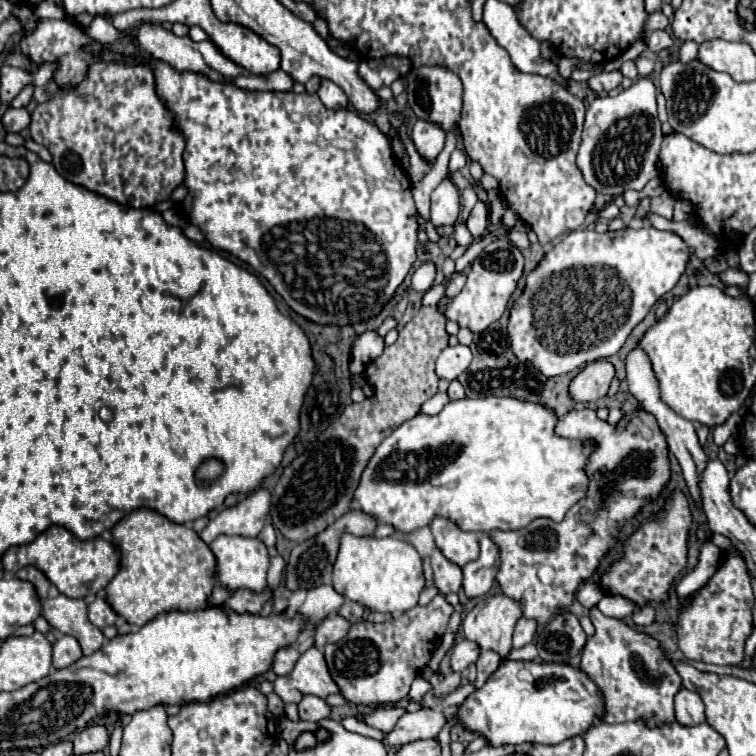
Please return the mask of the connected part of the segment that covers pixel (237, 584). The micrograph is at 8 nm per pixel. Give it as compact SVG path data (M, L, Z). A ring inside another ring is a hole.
M219 536L209 544L211 552L215 554L217 566L215 566L215 580L227 588L229 592L237 592L241 588L249 588L251 592L263 592L267 588L265 576L269 568L269 556L267 548L257 538L243 538L243 536Z

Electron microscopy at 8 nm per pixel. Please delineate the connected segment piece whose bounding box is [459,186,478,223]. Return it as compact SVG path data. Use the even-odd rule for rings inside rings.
M469 186L462 191L462 197L464 200L464 205L460 212L459 220L466 223L473 206L478 201L478 196L475 189L472 186Z

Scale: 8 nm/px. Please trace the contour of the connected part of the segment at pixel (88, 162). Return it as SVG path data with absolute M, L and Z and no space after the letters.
M95 62L87 78L75 90L59 92L53 100L39 104L31 114L31 138L43 144L51 156L55 170L75 186L83 186L99 196L105 196L121 206L145 208L169 198L183 182L183 148L185 140L173 128L173 114L161 104L155 94L155 78L147 66L135 62Z

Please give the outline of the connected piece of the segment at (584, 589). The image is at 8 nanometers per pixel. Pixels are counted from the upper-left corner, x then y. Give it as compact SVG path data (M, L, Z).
M592 581L583 583L576 594L576 600L587 608L595 607L604 596L600 586Z

